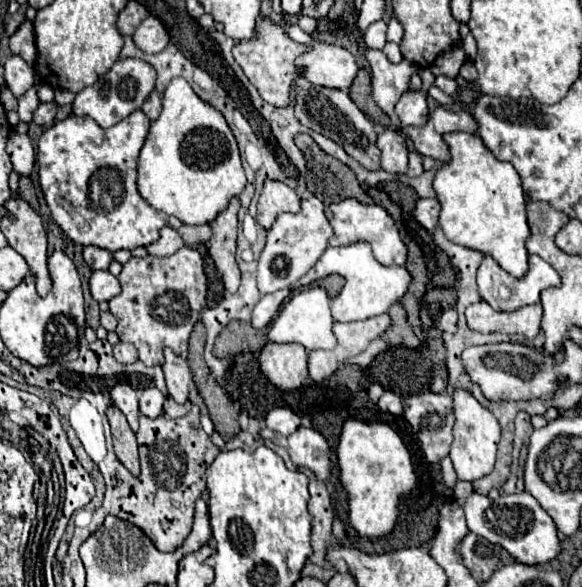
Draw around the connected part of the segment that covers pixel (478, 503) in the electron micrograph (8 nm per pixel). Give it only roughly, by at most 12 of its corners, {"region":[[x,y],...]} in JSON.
{"region":[[473,492],[467,528],[521,564],[559,556],[553,518],[529,492]]}

